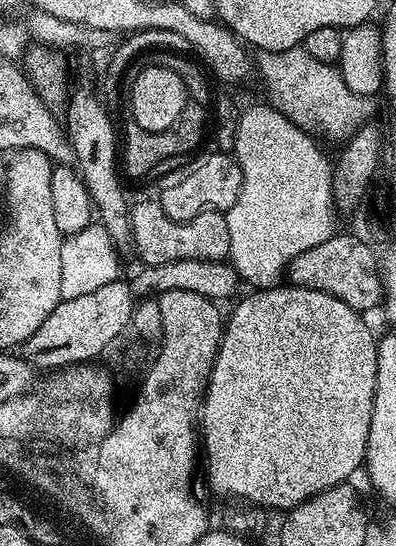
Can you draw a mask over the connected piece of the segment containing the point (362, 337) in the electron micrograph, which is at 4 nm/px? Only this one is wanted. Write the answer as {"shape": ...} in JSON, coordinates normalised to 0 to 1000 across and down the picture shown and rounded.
{"shape":[[[694,524],[687,527],[667,527],[659,531],[634,533],[634,542],[621,542],[591,564],[591,573],[578,573],[576,584],[566,593],[561,612],[561,632],[551,636],[551,654],[540,665],[540,676],[530,687],[530,703],[520,709],[520,731],[510,736],[510,751],[505,756],[505,813],[515,822],[515,850],[520,842],[520,872],[530,877],[530,886],[551,901],[573,901],[581,908],[614,908],[616,914],[631,916],[634,925],[659,927],[664,930],[689,930],[710,934],[730,934],[745,930],[750,923],[765,923],[778,912],[788,912],[798,905],[808,905],[818,897],[828,897],[851,886],[871,886],[886,877],[884,870],[894,863],[917,855],[924,839],[924,819],[929,817],[929,795],[939,780],[939,744],[944,742],[944,723],[949,722],[949,663],[955,661],[955,623],[944,608],[922,593],[917,581],[907,573],[889,570],[879,560],[869,560],[869,553],[859,553],[859,546],[838,546],[838,538],[808,538],[808,531],[778,531],[775,527],[747,527],[740,524]]]}

